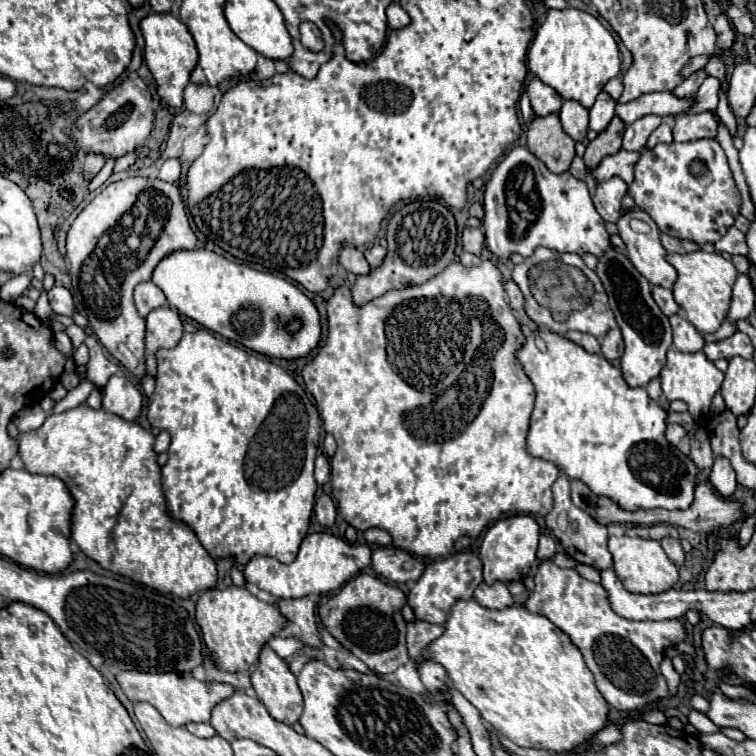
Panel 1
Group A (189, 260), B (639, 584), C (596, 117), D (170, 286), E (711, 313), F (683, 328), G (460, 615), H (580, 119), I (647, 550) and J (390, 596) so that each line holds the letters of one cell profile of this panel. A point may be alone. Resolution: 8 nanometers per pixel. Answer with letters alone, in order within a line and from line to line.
A D
B I
C
E
F
G
H
J

